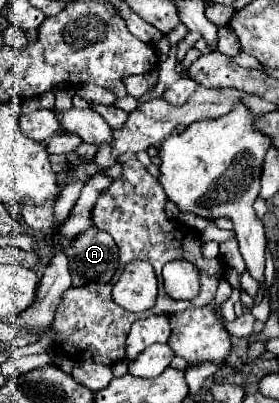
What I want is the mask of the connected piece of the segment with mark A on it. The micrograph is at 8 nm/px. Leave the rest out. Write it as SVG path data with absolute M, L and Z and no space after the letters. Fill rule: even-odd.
M97 227L87 229L81 233L69 247L71 259L71 275L73 275L73 285L83 287L85 283L109 283L119 267L117 259L117 245L113 243L113 237L107 231L97 231Z

